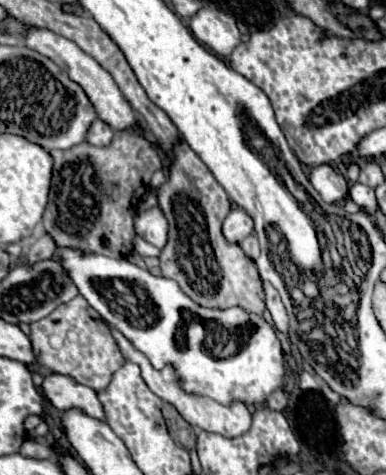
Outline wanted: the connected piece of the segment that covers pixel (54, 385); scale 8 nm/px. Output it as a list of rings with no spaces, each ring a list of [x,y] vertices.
[[[58,373],[48,375],[42,383],[42,389],[56,409],[60,409],[60,411],[80,409],[88,417],[106,421],[104,407],[94,389],[80,385],[80,383],[72,381],[70,377],[58,375]]]

